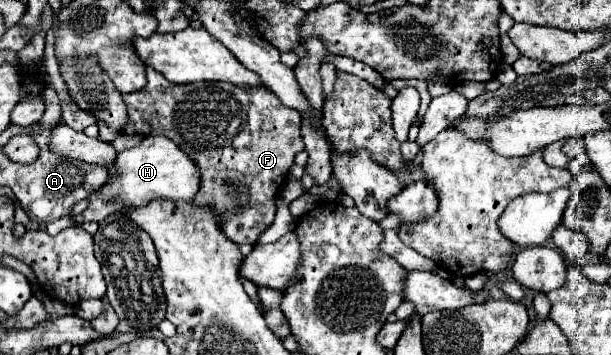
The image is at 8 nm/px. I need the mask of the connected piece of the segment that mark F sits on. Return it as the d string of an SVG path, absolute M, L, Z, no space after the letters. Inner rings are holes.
M147 68L147 86L139 92L123 96L123 100L129 110L129 122L123 132L143 136L159 134L177 142L177 146L195 160L201 172L201 188L195 194L193 204L211 208L219 218L223 234L235 244L255 244L259 234L275 218L277 194L289 174L289 168L293 166L295 154L305 148L299 132L301 114L281 104L281 100L267 88L235 88L233 84L207 82L171 84L155 68ZM237 194L245 194L247 202L241 204Z

